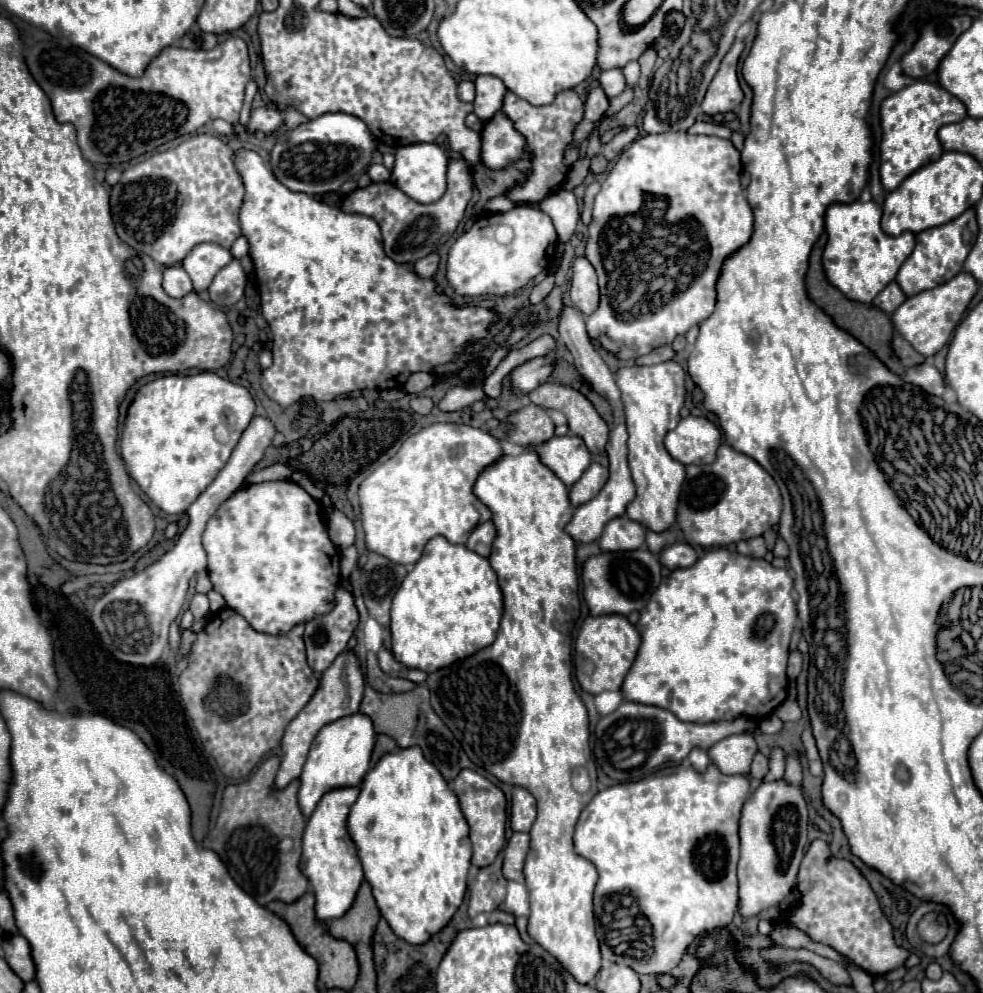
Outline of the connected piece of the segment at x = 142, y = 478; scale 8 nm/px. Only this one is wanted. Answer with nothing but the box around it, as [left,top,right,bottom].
[120,372,256,514]

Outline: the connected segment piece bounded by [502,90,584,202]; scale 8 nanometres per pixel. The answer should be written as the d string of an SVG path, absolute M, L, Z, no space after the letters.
M564 90L564 92L556 94L554 102L548 104L548 106L532 106L530 102L518 98L514 92L508 92L504 96L502 112L514 122L516 130L526 136L528 150L534 154L532 172L530 172L528 180L514 186L514 190L508 192L510 200L538 202L538 200L542 200L542 198L546 198L546 196L560 190L560 186L562 186L562 182L566 178L566 172L568 172L568 166L564 164L564 150L566 150L566 144L572 140L574 126L584 116L582 106L584 104L582 104L582 100L578 98L578 94L574 90Z

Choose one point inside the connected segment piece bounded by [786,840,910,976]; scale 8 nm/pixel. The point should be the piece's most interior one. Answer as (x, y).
(838, 907)

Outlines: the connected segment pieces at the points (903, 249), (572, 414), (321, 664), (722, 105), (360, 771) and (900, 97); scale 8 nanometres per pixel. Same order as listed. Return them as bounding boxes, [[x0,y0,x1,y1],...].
[[822,200,916,304],[528,382,608,454],[304,586,358,674],[702,40,744,114],[298,714,374,818],[880,80,966,192]]

